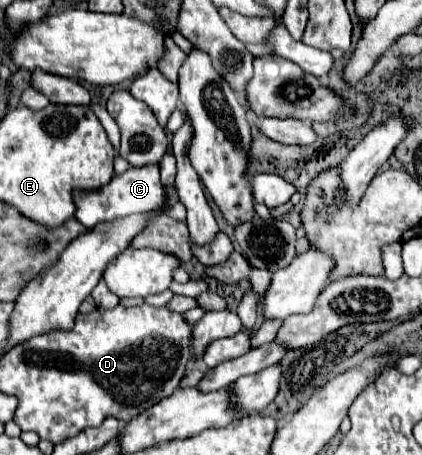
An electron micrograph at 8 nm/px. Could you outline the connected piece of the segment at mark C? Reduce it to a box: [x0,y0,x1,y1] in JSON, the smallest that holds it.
[74,165,164,229]

